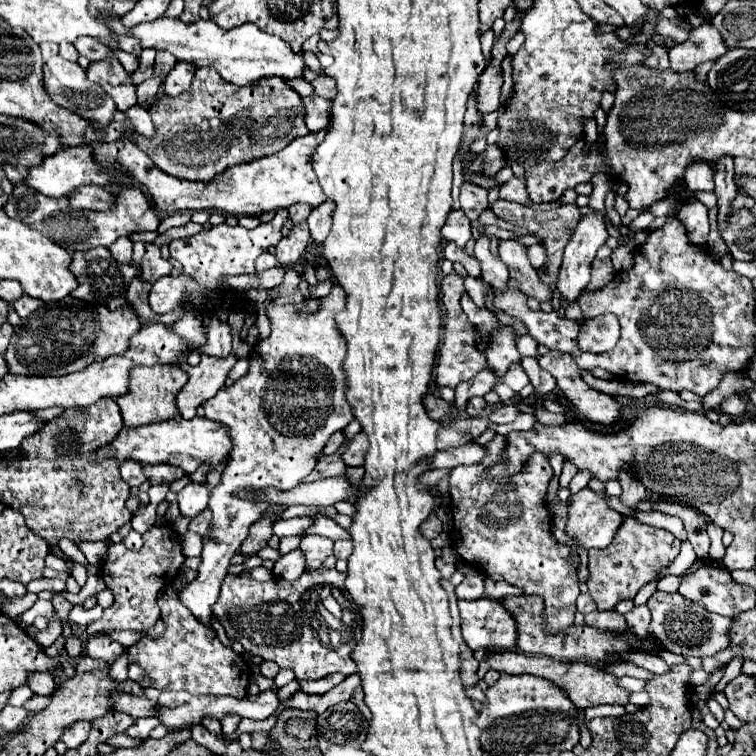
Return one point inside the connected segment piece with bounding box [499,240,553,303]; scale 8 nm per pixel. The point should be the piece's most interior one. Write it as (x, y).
(511, 252)

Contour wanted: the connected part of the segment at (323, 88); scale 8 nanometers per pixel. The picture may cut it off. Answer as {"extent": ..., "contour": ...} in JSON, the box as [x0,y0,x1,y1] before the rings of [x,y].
{"extent":[303,69,337,99],"contour":[[[307,69],[307,75],[303,75],[303,79],[305,79],[305,81],[309,81],[309,83],[313,85],[315,93],[317,93],[317,95],[321,95],[321,97],[333,99],[333,95],[337,93],[335,81],[333,81],[331,77],[327,77],[327,75],[317,75],[315,71]]]}

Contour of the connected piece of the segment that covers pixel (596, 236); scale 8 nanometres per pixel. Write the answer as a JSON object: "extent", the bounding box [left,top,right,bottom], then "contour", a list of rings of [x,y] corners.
{"extent":[557,209,607,301],"contour":[[[595,209],[583,215],[583,219],[579,219],[575,225],[575,231],[571,231],[557,279],[557,289],[569,301],[575,301],[587,287],[595,253],[601,245],[605,245],[607,237],[605,213]]]}

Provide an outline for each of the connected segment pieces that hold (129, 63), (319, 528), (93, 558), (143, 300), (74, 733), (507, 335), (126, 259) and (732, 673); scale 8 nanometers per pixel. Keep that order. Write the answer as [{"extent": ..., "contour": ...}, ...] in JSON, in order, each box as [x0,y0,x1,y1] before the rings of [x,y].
[{"extent":[113,49,139,73],"contour":[[[119,49],[113,50],[113,52],[117,55],[119,63],[121,63],[127,71],[135,73],[135,71],[139,69],[139,57],[137,57],[137,55],[133,55],[133,53],[125,53],[125,51]]]},{"extent":[307,515,351,541],"contour":[[[313,515],[313,519],[315,519],[315,523],[313,523],[313,527],[307,531],[309,535],[317,533],[317,535],[329,537],[329,539],[333,539],[333,541],[337,541],[337,539],[351,539],[349,533],[347,533],[345,529],[341,529],[333,519],[329,519],[329,517],[325,517],[325,515]]]},{"extent":[77,543,107,565],"contour":[[[77,543],[91,565],[101,565],[107,559],[107,545],[105,543]]]},{"extent":[127,277,183,329],"contour":[[[135,277],[127,289],[127,301],[133,303],[135,311],[141,321],[149,321],[149,323],[163,323],[167,329],[177,323],[183,315],[171,315],[171,317],[159,317],[154,313],[148,303],[148,295],[151,291],[151,283],[141,283],[139,277]]]},{"extent":[61,721,91,749],"contour":[[[79,721],[79,723],[75,723],[73,727],[69,727],[69,729],[63,733],[61,739],[65,741],[65,745],[67,745],[69,749],[75,749],[75,747],[79,747],[79,745],[85,743],[89,731],[91,731],[91,723]]]},{"extent":[487,325,521,385],"contour":[[[501,325],[499,331],[491,337],[491,347],[487,351],[487,363],[495,375],[495,385],[503,381],[503,375],[511,363],[521,363],[521,355],[515,349],[515,331],[507,325]]]},{"extent":[109,237,133,263],"contour":[[[123,237],[123,239],[117,239],[117,243],[111,245],[109,251],[111,251],[111,255],[113,255],[115,261],[119,261],[119,263],[131,263],[133,243],[127,237]]]},{"extent":[711,657,743,693],"contour":[[[735,657],[735,659],[727,665],[727,669],[725,669],[725,673],[723,673],[723,677],[721,677],[721,681],[717,683],[717,687],[715,687],[711,693],[723,693],[723,689],[727,687],[727,683],[741,673],[741,663],[743,663],[743,659],[741,659],[741,657]]]}]

